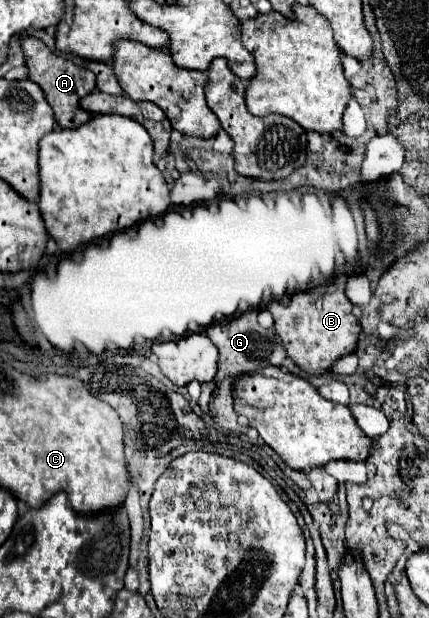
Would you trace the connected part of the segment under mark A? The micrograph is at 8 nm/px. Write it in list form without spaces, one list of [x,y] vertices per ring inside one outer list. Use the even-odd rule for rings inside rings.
[[[23,38],[21,40],[21,50],[25,56],[25,66],[27,66],[27,76],[41,86],[45,100],[55,112],[55,120],[61,128],[77,128],[91,120],[91,114],[85,112],[79,106],[79,100],[95,90],[95,74],[87,68],[77,66],[75,62],[69,62],[55,52],[51,52],[39,38]]]

